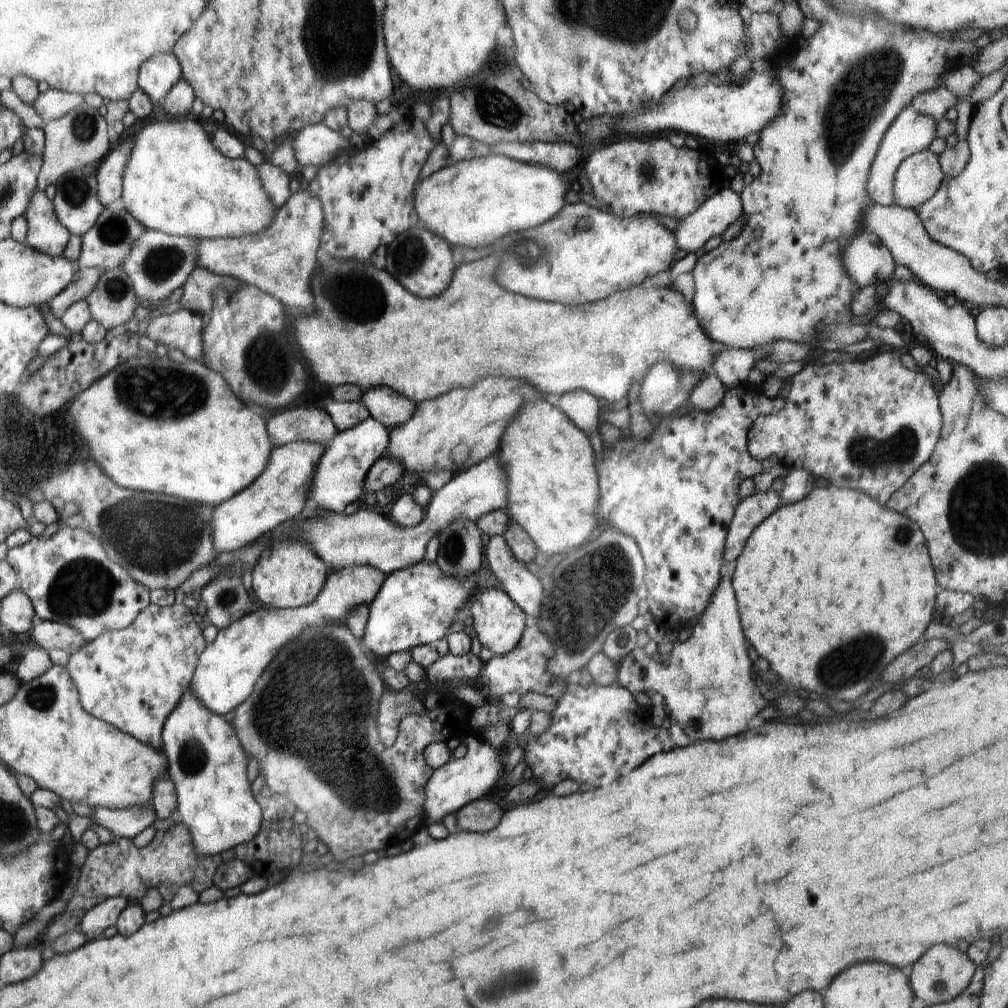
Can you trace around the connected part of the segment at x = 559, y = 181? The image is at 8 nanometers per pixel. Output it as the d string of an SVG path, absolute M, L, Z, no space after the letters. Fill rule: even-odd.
M494 154L477 159L462 160L452 165L446 165L444 168L441 168L439 171L422 179L418 183L419 185L415 189L413 201L420 223L427 229L430 229L430 232L436 233L440 238L443 238L450 244L450 246L468 246L468 248L472 248L472 246L489 246L494 244L496 240L500 240L503 236L506 236L506 234L510 234L510 232L521 231L524 229L528 230L544 224L544 222L550 220L553 216L556 216L556 213L560 212L562 206L567 203L565 202L566 193L572 187L567 176L558 176L556 170L550 170L550 168L546 170L544 166L534 166L534 164L526 164L526 162L520 162L519 160L514 160L503 155Z

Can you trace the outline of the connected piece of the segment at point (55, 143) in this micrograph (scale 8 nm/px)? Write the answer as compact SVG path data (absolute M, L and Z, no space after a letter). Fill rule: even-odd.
M86 102L60 118L47 121L43 131L45 134L44 164L42 164L42 170L38 172L38 190L42 192L67 172L82 171L82 168L88 164L100 162L106 158L114 140L107 128L106 119L100 115L98 109L90 107Z

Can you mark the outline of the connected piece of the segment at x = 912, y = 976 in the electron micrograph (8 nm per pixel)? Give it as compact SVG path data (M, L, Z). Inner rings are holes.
M936 944L928 948L928 952L920 956L920 960L916 960L912 972L907 972L907 975L914 996L925 1002L926 1007L931 1007L946 1003L962 994L970 986L976 969L977 966L968 958L967 953L946 944Z

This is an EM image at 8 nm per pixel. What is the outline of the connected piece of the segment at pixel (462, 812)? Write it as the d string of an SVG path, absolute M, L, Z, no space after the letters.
M491 797L479 798L457 811L457 828L466 832L490 832L502 820L502 813Z

